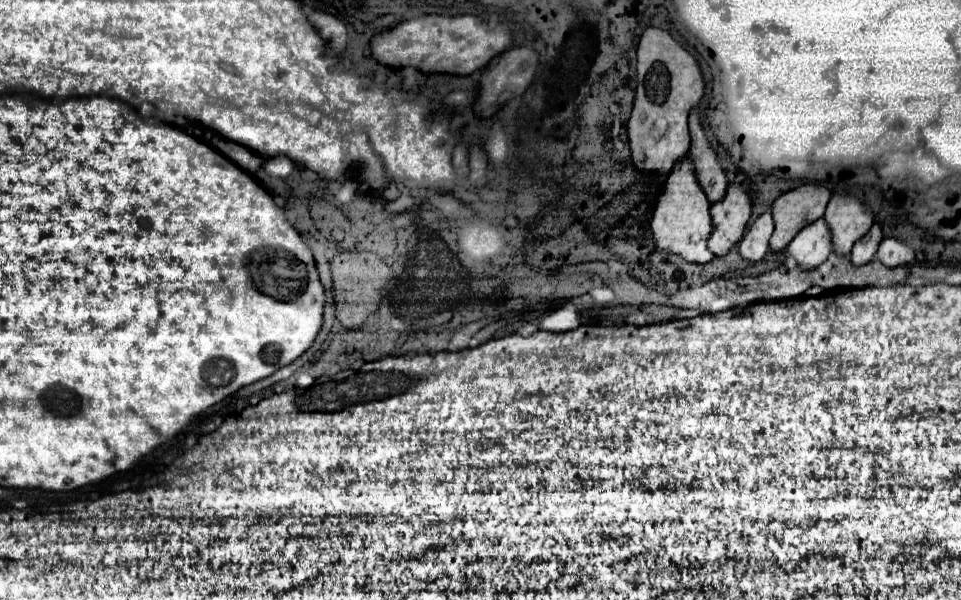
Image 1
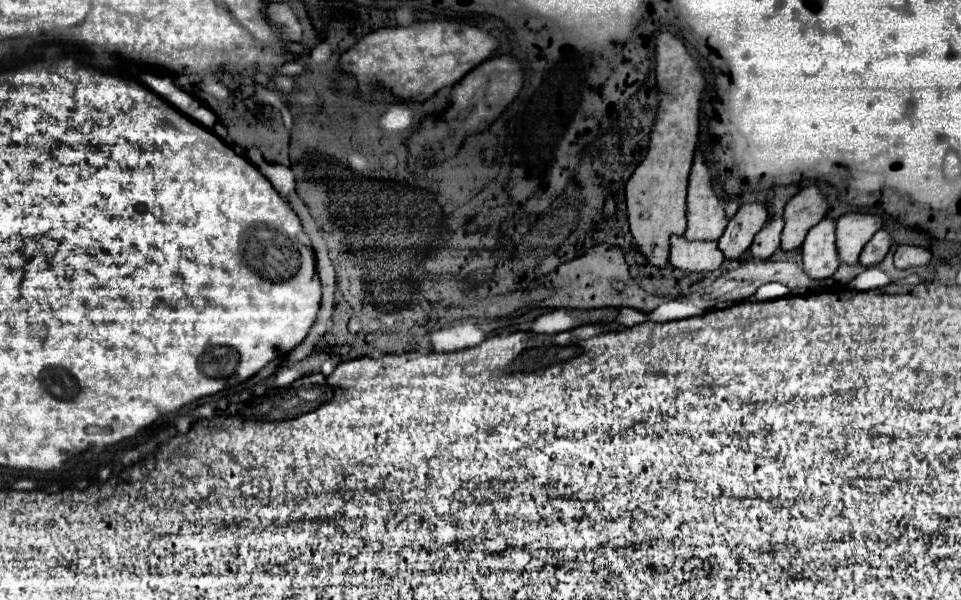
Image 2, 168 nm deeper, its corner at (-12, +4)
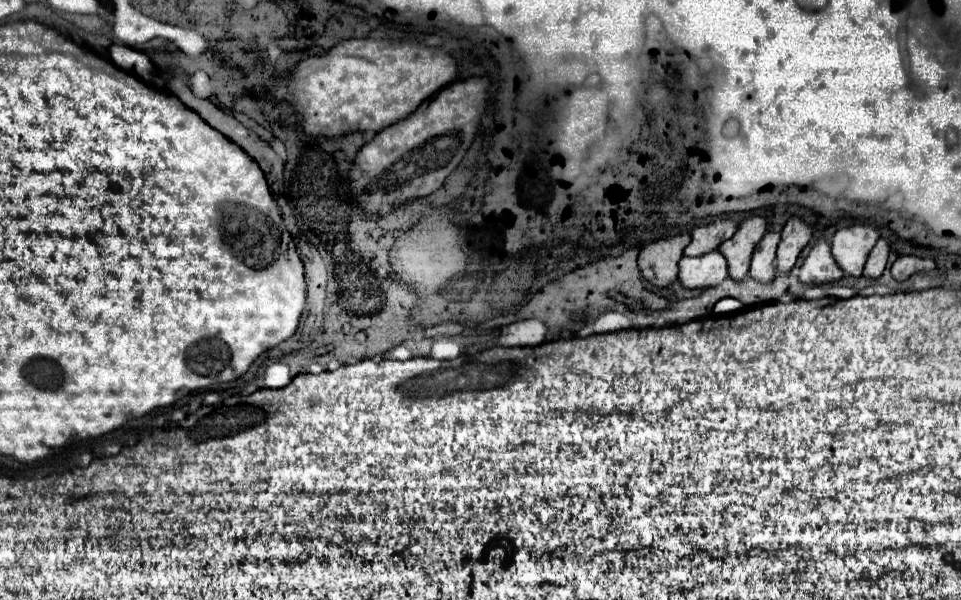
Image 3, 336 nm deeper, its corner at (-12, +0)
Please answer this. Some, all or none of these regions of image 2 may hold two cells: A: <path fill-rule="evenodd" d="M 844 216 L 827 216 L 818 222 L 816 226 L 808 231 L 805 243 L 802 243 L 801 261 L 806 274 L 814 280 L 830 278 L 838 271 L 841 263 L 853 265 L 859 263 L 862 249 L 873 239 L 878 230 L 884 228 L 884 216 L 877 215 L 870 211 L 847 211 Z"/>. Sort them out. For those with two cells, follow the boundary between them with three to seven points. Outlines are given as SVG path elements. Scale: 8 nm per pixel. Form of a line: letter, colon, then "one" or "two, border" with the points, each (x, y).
A: two, border (835, 218), (834, 243), (837, 257), (841, 262)

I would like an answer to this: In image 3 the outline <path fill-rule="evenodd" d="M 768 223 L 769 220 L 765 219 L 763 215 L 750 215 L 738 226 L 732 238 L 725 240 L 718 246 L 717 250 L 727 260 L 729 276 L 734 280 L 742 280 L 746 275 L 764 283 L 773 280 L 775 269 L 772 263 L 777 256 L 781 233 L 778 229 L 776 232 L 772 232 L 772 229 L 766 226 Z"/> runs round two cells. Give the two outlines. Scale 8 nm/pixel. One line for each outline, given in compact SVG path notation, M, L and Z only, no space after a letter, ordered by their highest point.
M750 215L738 226L732 238L718 246L717 250L727 260L729 276L734 280L742 280L749 275L753 251L769 229L768 223L763 215Z
M768 229L762 240L757 244L751 257L749 275L760 282L769 282L775 276L775 269L772 266L777 256L777 246L781 239L780 230L772 232Z

